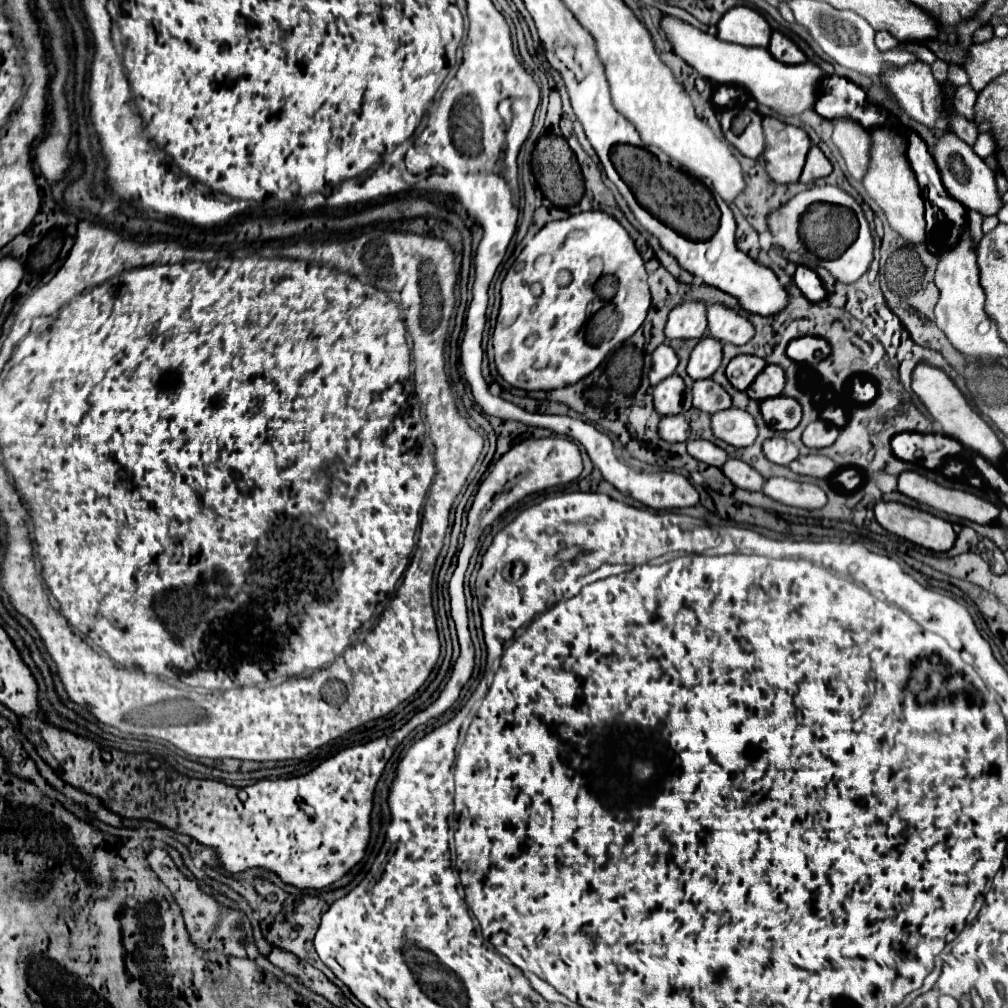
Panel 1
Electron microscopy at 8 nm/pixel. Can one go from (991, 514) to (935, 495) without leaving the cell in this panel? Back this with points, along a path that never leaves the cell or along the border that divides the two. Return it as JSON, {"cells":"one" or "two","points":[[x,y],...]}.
{"cells":"one","points":[[961,504]]}

